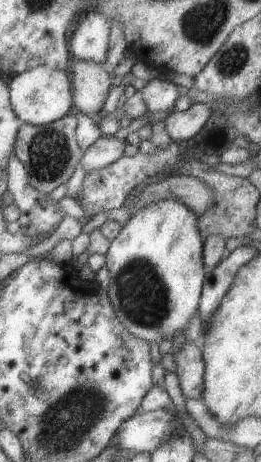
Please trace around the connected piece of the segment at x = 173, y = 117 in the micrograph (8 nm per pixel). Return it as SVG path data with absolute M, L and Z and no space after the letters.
M191 103L176 107L163 119L163 130L171 141L181 142L192 138L212 114L210 104Z

